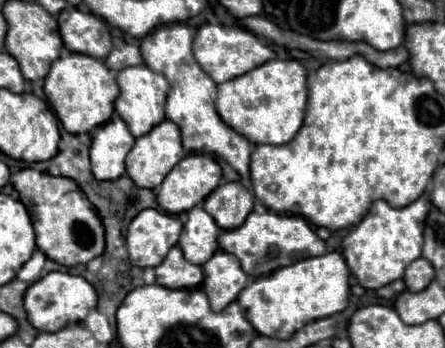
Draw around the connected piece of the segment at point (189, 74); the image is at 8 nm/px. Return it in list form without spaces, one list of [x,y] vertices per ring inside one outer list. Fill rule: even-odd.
[[[175,23],[175,29],[161,25],[141,41],[141,55],[145,59],[145,65],[155,73],[165,75],[171,85],[171,91],[167,95],[167,105],[165,105],[165,117],[171,119],[181,129],[183,147],[187,151],[215,153],[223,157],[243,179],[249,179],[249,161],[251,161],[253,145],[243,135],[227,127],[221,121],[219,113],[215,111],[213,99],[217,93],[217,85],[199,67],[199,63],[193,57],[191,45],[193,45],[195,33],[197,29],[189,27],[187,23]]]

